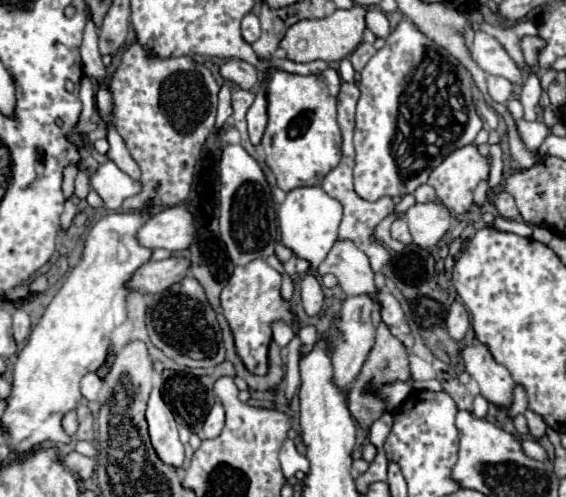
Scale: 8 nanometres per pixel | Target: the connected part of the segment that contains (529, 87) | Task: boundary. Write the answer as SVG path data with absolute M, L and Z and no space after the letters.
M530 75L528 81L524 83L524 89L522 89L522 95L520 95L520 101L524 105L524 119L528 119L528 121L536 119L538 99L540 99L540 83L538 83L536 75Z

